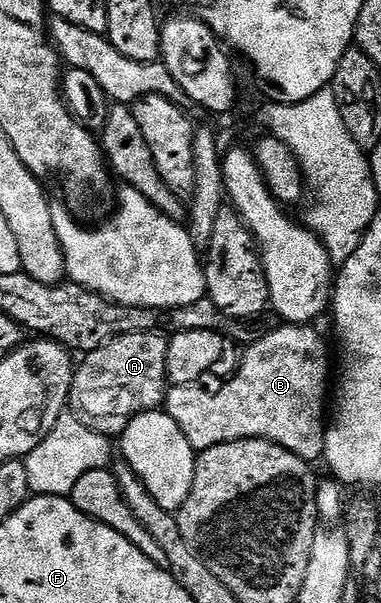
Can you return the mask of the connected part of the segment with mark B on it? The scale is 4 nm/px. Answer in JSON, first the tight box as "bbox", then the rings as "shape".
{"bbox":[163,324,331,462],"shape":[[[285,324],[284,326],[280,326],[281,328],[277,328],[274,330],[274,332],[269,332],[266,334],[265,337],[262,338],[262,340],[257,340],[254,342],[253,345],[250,346],[249,349],[244,349],[243,355],[240,357],[239,363],[237,365],[237,371],[233,373],[232,376],[228,377],[224,381],[225,384],[222,386],[221,389],[218,390],[218,392],[208,392],[207,389],[201,388],[205,386],[198,386],[197,384],[174,384],[172,387],[168,389],[165,393],[165,402],[163,405],[164,411],[169,412],[171,414],[171,418],[175,418],[175,422],[179,422],[179,430],[183,430],[183,434],[187,438],[187,442],[191,442],[191,446],[194,450],[196,450],[198,453],[203,453],[211,446],[219,446],[223,442],[235,442],[236,440],[270,440],[271,442],[275,442],[279,446],[283,446],[287,450],[291,450],[291,454],[295,454],[299,458],[303,458],[304,460],[308,460],[310,462],[317,462],[322,459],[325,455],[325,429],[327,427],[327,404],[325,408],[325,395],[330,395],[331,392],[331,368],[329,372],[329,348],[327,345],[325,345],[325,340],[323,337],[320,336],[319,333],[316,332],[315,329],[313,329],[313,326],[310,326],[309,324]]]}

